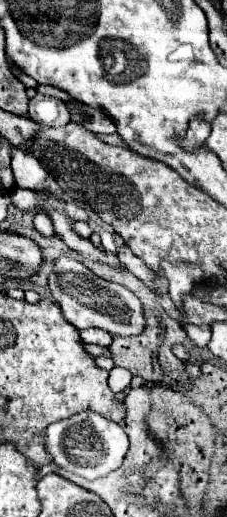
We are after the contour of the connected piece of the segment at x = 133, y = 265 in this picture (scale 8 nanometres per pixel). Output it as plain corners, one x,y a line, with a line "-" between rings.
123,245
121,249
117,249
117,255
119,255
119,261
121,261
135,277
139,277
139,279
141,279
145,285
149,285
151,289
155,289
155,285
153,285
153,281
155,281
153,271
149,271
147,265
145,265
127,245

